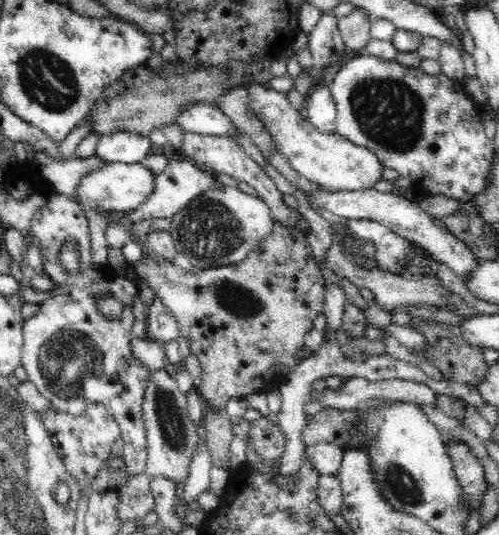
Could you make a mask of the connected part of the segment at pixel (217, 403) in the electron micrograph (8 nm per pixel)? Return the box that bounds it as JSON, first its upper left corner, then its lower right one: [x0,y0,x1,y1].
[127,220,325,470]

